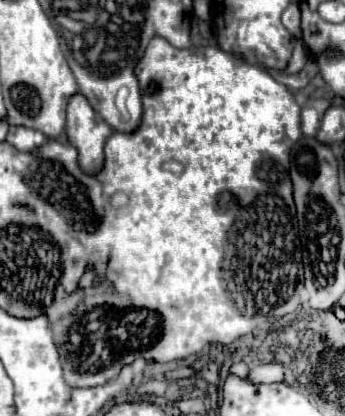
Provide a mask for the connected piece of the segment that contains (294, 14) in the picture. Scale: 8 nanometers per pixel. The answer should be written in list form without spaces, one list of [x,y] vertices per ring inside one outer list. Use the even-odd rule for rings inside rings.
[[[291,4],[285,12],[283,12],[283,26],[295,36],[301,38],[301,30],[299,30],[299,6]]]

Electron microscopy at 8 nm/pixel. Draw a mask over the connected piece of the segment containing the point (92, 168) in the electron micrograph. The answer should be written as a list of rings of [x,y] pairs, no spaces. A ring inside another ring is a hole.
[[[75,94],[67,108],[67,138],[79,152],[79,166],[85,174],[97,174],[103,166],[103,146],[111,136],[109,124],[89,106],[85,96]]]

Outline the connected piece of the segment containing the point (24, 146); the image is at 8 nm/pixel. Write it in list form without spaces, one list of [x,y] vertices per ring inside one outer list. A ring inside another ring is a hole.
[[[11,126],[9,134],[7,134],[7,142],[13,144],[19,152],[37,152],[47,142],[47,138],[33,128]]]

